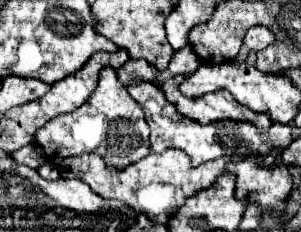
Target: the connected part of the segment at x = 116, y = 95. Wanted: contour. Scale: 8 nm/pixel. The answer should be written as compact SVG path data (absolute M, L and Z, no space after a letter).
M104 67L100 71L96 91L82 107L46 123L46 127L38 129L38 135L34 135L34 139L44 149L48 161L54 165L72 155L98 153L106 161L106 165L122 171L150 153L148 123L144 119L144 111L140 103L136 103L122 87L122 83L118 83L114 69L110 67Z

